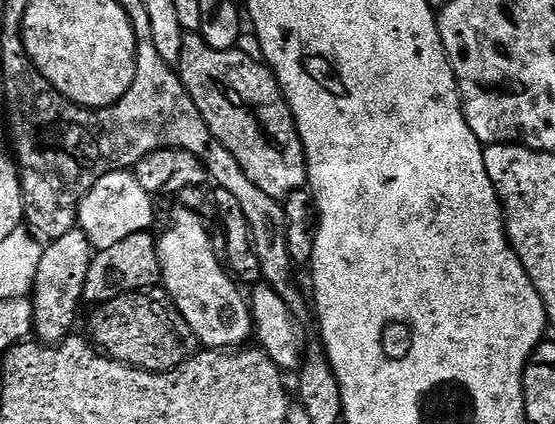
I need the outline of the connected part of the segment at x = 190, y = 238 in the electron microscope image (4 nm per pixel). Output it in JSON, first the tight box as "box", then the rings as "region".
{"box":[157,208,254,350],"region":[[[177,208],[169,218],[165,231],[157,238],[157,255],[161,265],[160,285],[170,300],[177,305],[177,310],[187,320],[191,332],[202,347],[211,350],[241,348],[254,333],[253,315],[250,303],[241,295],[242,287],[231,277],[228,269],[211,252],[211,240],[206,224],[201,223],[197,210]]]}

